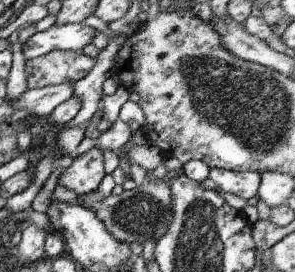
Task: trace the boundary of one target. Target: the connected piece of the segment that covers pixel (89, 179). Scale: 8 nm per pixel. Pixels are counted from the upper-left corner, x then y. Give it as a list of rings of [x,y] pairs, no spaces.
[[[91,147],[89,150],[78,152],[71,164],[64,168],[57,184],[76,195],[87,194],[99,186],[104,174],[102,152]]]

